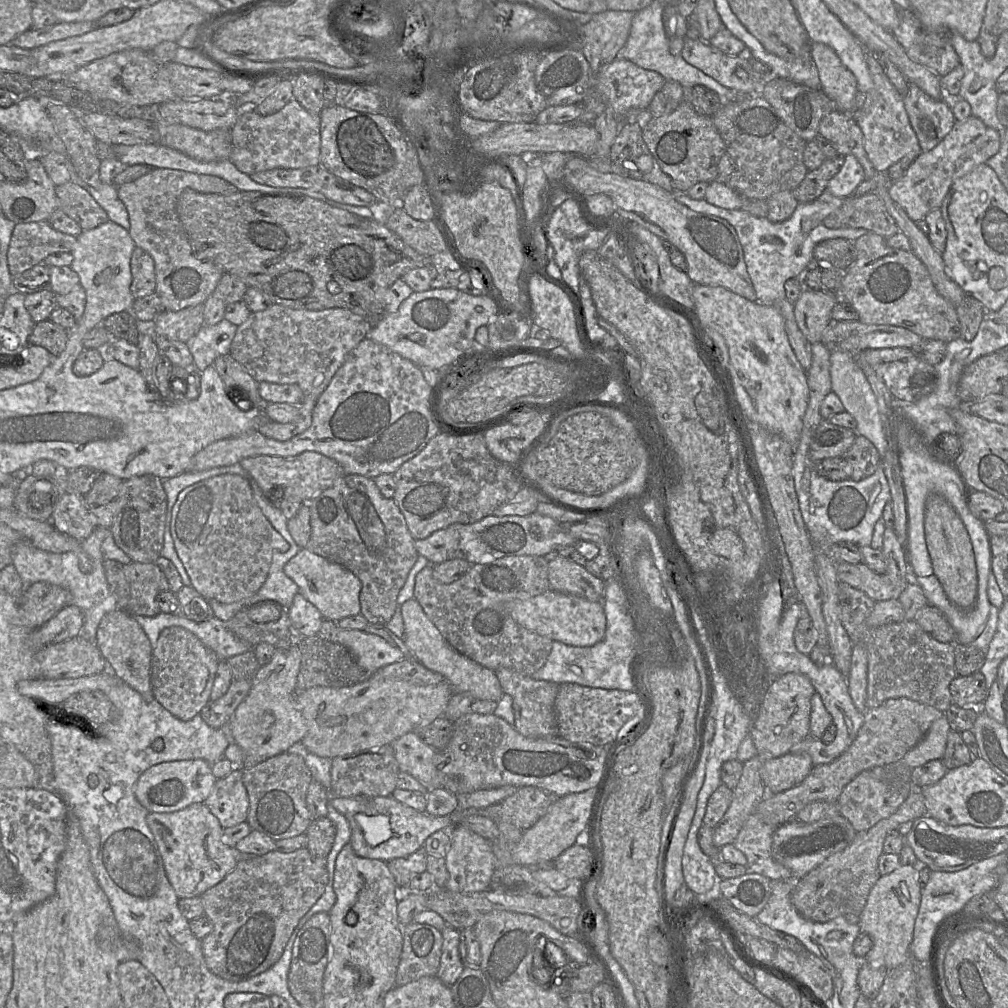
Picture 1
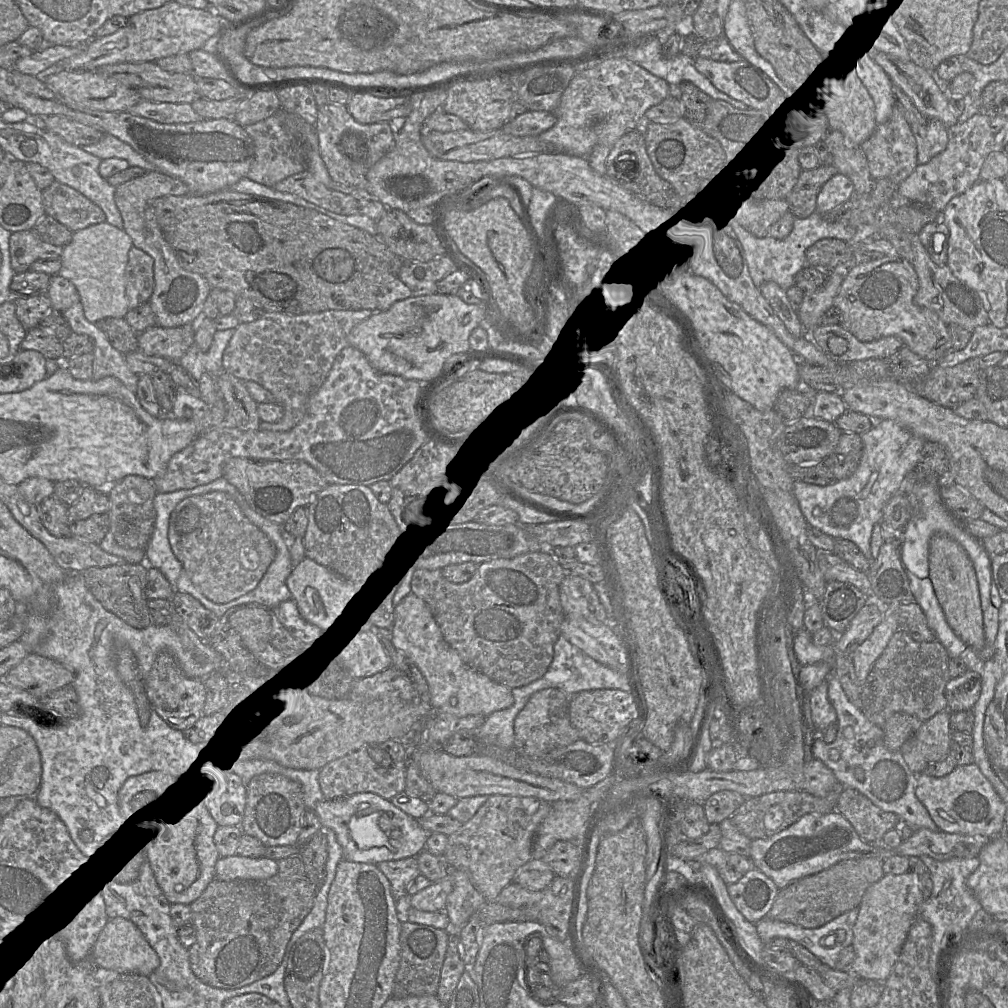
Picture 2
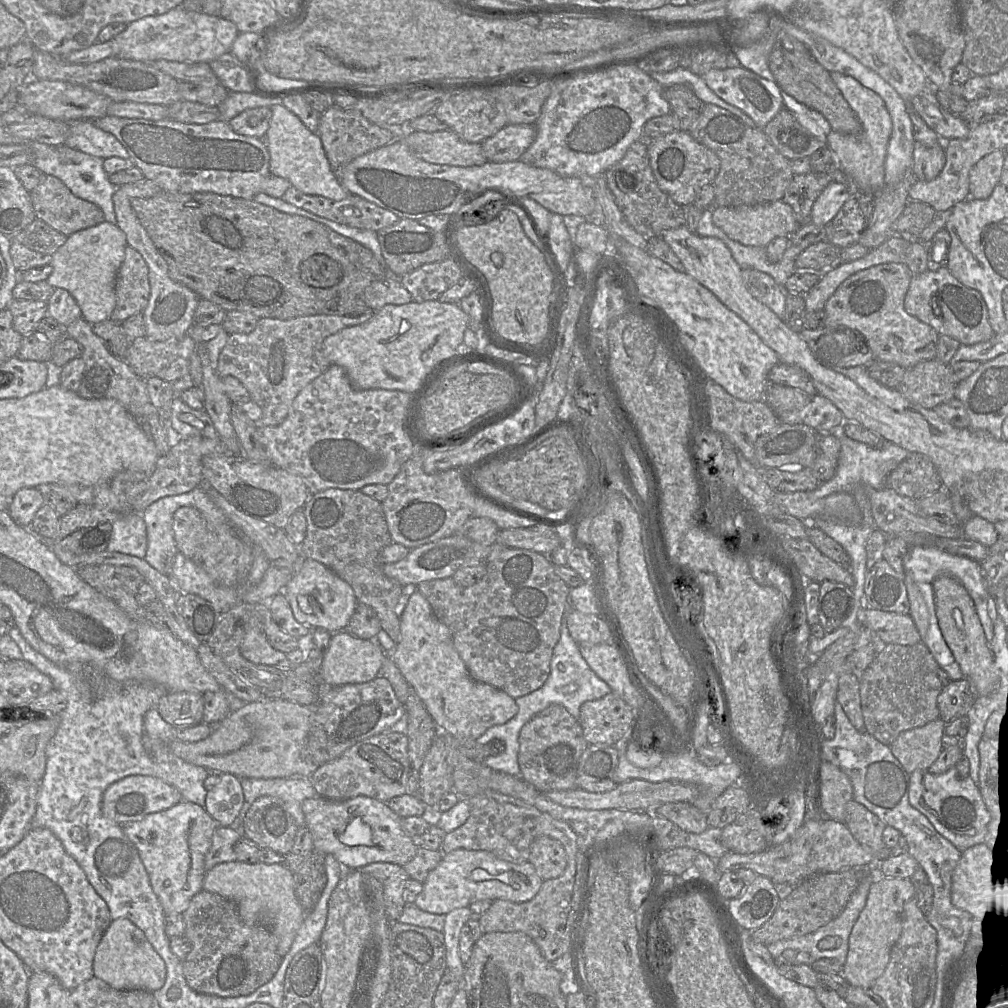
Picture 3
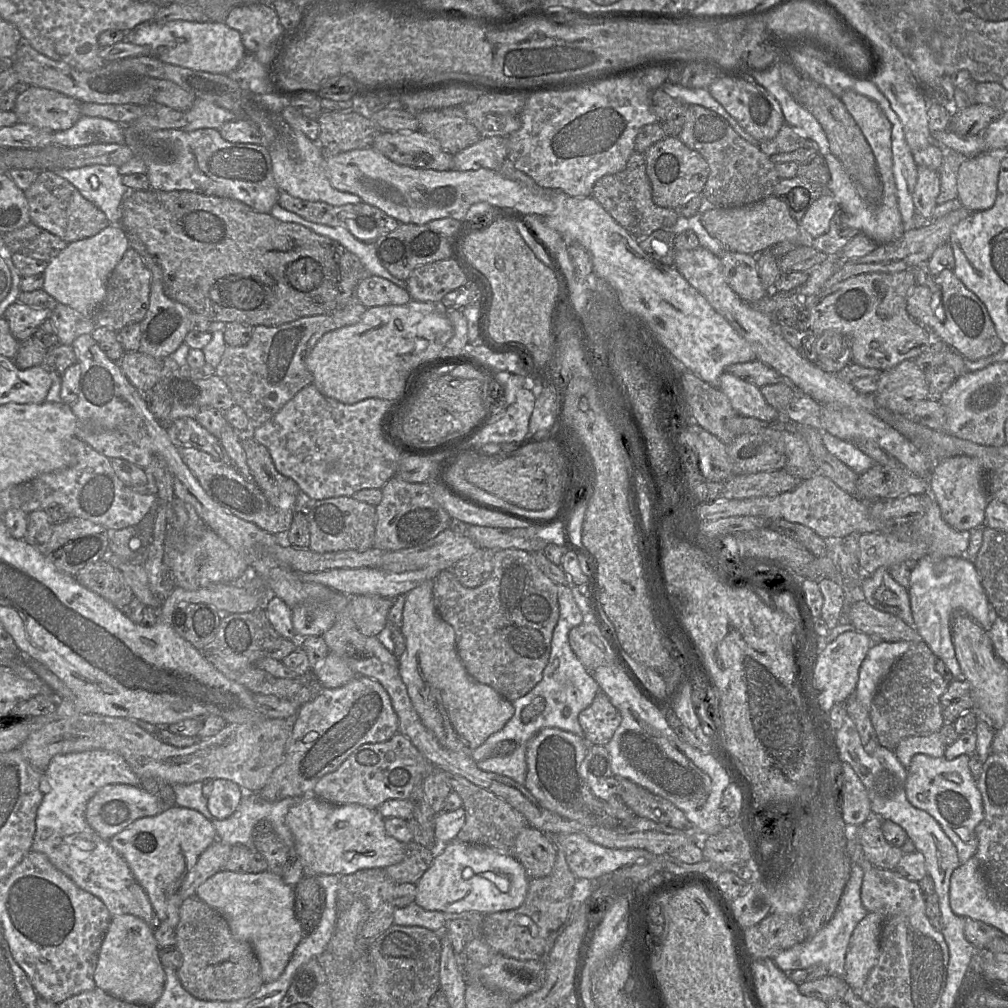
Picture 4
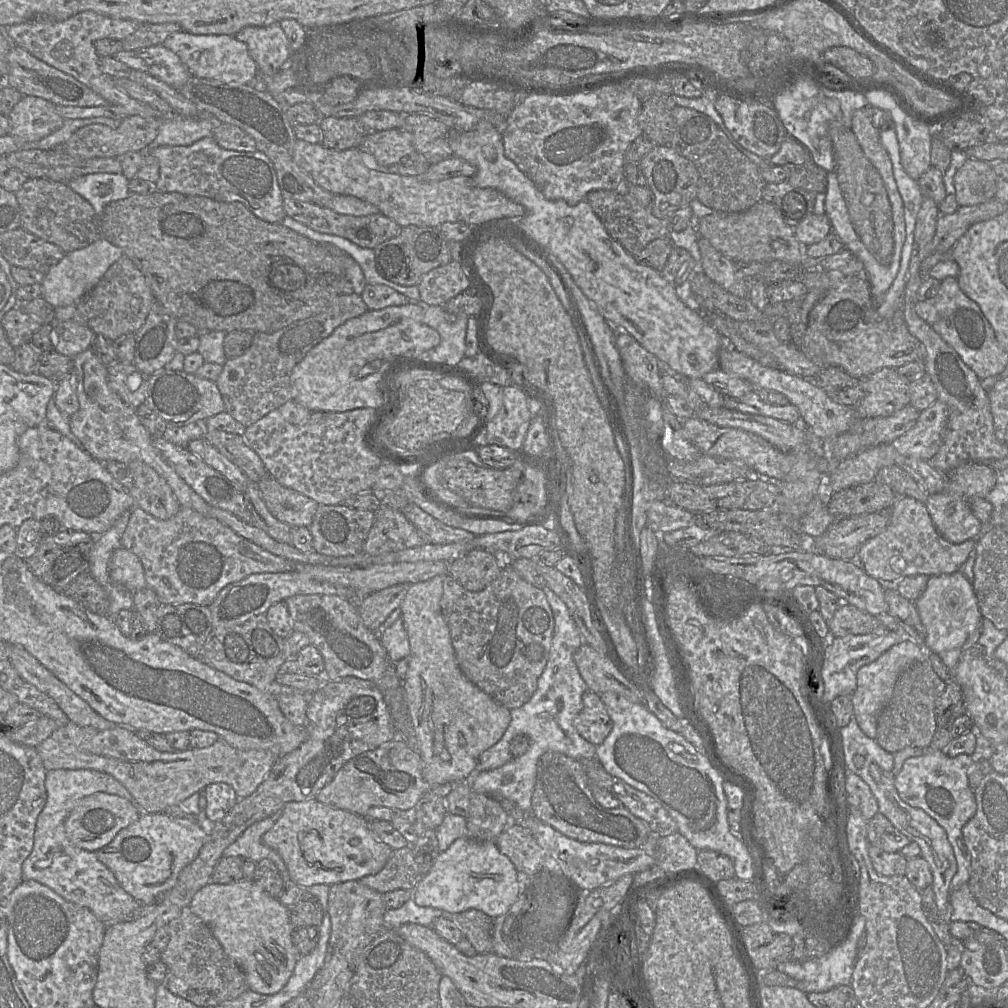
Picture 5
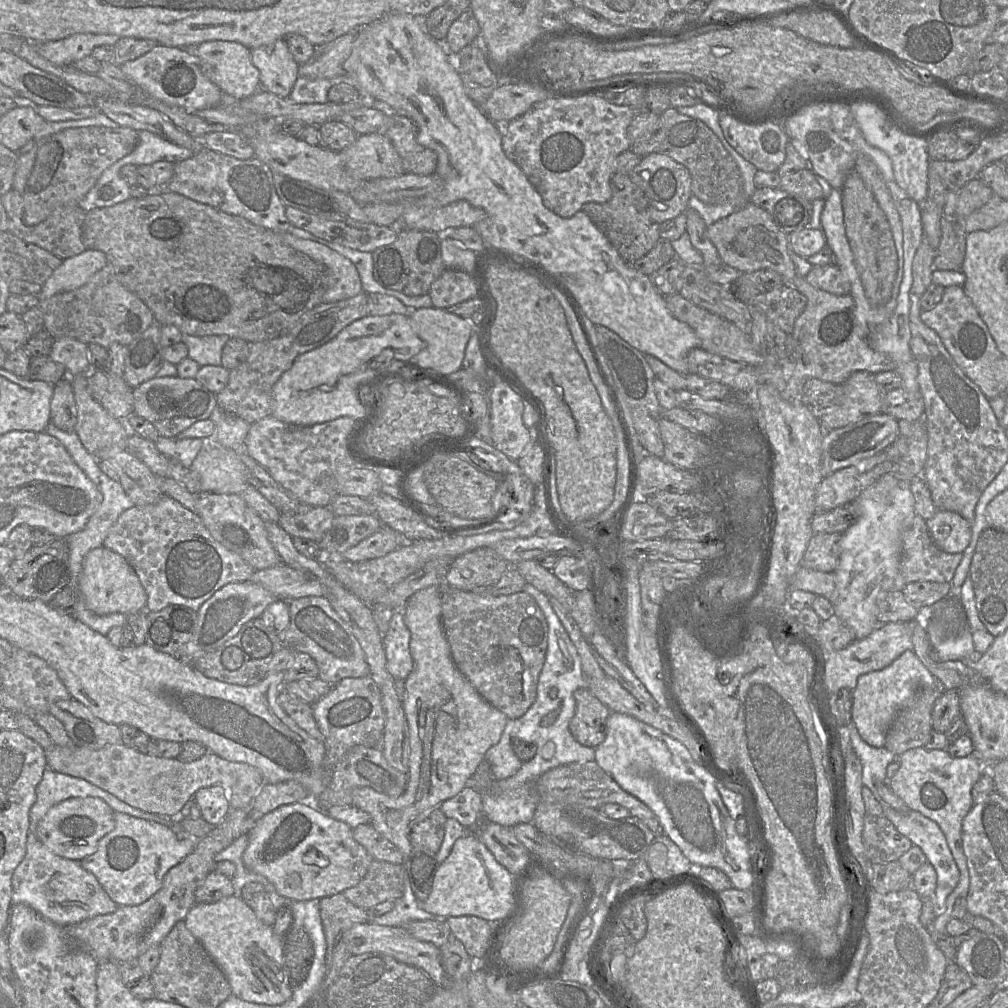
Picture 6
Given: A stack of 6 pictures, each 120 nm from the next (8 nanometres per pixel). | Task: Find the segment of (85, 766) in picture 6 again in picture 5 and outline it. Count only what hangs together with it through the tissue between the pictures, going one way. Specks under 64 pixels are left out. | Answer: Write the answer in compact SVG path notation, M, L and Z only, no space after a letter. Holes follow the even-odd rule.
M73 722L58 727L36 749L46 770L91 769L110 774L150 814L163 813L171 806L180 805L213 783L229 784L237 797L244 799L257 790L278 759L268 750L238 750L222 739L206 748L161 752L123 726L98 730Z

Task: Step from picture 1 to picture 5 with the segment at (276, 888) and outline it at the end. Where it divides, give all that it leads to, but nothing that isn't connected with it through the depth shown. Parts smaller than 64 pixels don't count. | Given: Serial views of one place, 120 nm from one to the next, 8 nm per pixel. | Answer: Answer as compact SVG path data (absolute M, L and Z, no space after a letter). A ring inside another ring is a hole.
M189 906L168 924L170 940L160 960L167 967L165 985L175 995L200 1007L217 1006L249 990L245 974L223 950L209 926Z

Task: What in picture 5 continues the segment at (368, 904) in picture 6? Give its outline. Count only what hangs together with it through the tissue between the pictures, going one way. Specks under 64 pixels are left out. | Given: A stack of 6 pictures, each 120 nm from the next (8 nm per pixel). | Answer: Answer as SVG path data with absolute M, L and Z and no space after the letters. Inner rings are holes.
M412 846L393 850L389 860L378 873L365 876L359 881L381 894L397 889L414 891L422 879L419 867L414 859Z

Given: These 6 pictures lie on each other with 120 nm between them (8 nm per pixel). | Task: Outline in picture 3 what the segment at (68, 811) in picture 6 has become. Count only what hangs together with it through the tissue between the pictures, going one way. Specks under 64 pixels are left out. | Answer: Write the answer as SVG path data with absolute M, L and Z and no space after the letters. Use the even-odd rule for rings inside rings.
M133 775L111 784L104 792L101 803L103 815L116 822L139 821L147 815L166 810L182 801L180 792L163 780L153 776Z

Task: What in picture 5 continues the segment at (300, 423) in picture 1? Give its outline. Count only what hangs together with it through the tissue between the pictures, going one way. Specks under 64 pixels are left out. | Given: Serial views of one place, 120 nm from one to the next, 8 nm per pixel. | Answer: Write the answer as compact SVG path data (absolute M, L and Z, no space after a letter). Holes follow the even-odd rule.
M341 294L322 313L296 321L271 333L254 333L250 347L241 356L227 359L216 381L225 412L247 428L269 412L292 400L291 373L294 366L337 327L367 310L368 307L360 295Z

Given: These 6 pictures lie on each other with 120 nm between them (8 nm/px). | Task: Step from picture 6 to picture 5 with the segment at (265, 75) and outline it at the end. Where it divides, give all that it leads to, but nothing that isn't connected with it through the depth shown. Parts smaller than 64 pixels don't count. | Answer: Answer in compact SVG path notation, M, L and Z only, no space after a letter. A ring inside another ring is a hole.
M280 22L268 26L247 26L235 36L248 46L249 53L256 61L259 73L262 75L279 72L292 55Z

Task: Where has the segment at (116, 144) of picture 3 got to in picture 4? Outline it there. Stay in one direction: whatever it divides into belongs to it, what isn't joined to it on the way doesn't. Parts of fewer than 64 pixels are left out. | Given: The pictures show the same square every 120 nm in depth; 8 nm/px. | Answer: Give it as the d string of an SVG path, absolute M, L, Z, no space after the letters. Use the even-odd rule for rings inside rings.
M81 116L70 128L52 135L53 145L77 147L94 143L124 144L123 125L101 117Z

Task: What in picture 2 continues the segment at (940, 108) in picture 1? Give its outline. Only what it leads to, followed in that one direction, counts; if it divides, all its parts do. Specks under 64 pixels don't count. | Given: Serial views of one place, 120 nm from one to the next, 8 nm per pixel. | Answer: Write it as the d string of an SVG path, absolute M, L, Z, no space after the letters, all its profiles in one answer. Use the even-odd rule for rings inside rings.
M927 120L924 125L911 124L911 130L916 140L918 164L928 163L948 144L948 127L939 120Z

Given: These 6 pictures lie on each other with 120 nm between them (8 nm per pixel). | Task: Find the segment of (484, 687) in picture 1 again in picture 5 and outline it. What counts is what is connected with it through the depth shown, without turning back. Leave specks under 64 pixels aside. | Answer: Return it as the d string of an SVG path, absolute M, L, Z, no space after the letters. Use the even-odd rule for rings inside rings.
M444 575L411 584L401 605L410 654L404 696L422 759L422 775L431 787L470 783L480 755L496 744L511 721L508 708L473 684L459 668L440 601Z

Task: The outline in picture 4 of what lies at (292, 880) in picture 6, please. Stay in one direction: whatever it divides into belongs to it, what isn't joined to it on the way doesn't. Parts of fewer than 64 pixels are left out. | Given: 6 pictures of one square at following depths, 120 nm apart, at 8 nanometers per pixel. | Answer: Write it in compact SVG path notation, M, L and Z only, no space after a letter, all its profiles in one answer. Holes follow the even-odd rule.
M310 795L299 802L289 809L285 823L293 835L295 849L300 857L304 875L344 876L363 869L385 869L404 859L407 843L402 843L387 834L385 819L377 809L370 809L360 804L333 804L316 795Z

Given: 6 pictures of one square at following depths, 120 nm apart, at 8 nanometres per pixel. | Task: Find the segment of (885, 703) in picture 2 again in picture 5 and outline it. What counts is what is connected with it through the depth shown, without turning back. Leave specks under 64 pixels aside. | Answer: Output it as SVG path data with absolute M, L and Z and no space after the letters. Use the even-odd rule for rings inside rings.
M929 659L907 667L897 679L891 700L881 711L877 722L877 743L895 754L906 747L929 747L938 726L936 700L945 691L947 683L939 678Z

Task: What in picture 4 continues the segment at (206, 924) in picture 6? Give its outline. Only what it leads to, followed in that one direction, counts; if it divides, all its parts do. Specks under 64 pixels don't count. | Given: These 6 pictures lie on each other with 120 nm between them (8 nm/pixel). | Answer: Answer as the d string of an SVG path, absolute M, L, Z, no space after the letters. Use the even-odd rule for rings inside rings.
M222 869L205 880L195 896L223 916L236 939L251 945L264 982L273 982L281 976L303 938L294 913L294 887L269 870L237 873Z

